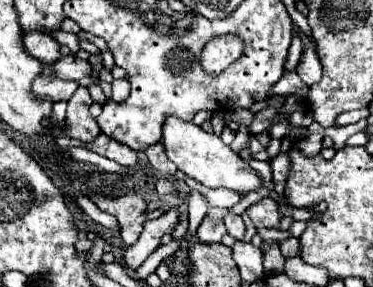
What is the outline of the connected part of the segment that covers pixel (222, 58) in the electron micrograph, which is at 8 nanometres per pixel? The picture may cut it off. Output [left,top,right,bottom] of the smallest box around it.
[201,35,243,75]

